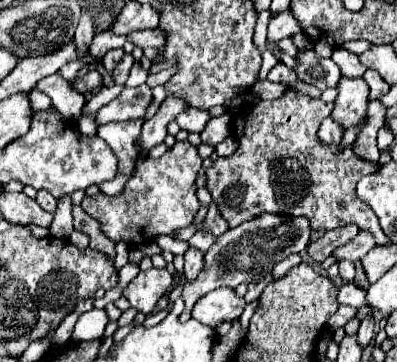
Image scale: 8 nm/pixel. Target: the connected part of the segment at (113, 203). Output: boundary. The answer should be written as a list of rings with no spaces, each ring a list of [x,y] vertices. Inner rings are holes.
[[[176,142],[160,158],[140,158],[122,194],[108,196],[104,192],[98,192],[96,196],[84,196],[82,208],[90,216],[100,220],[102,230],[114,242],[124,240],[130,246],[136,246],[150,244],[158,234],[174,236],[174,230],[190,226],[200,208],[194,186],[200,168],[202,158],[198,156],[196,146],[192,146],[190,142]]]

